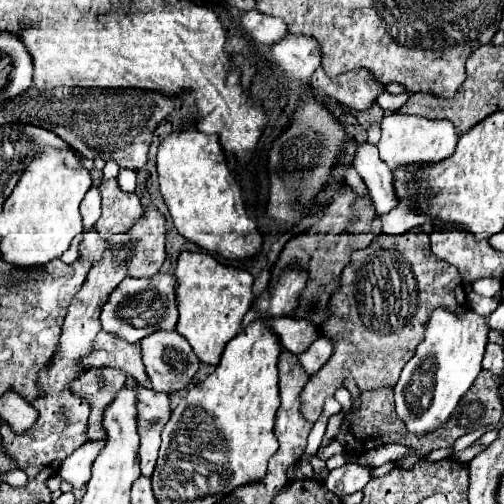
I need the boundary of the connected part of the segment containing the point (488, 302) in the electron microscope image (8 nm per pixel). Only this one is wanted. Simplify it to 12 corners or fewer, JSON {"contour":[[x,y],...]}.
{"contour":[[468,292],[470,308],[480,316],[488,316],[498,300],[482,298]]}

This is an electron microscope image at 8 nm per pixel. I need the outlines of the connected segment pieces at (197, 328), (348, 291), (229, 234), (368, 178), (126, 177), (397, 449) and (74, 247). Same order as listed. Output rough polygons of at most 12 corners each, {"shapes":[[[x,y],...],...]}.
{"shapes":[[[176,260],[176,330],[218,364],[254,300],[246,268]],[[426,232],[352,252],[302,388],[394,388],[438,306],[466,308]],[[194,124],[158,146],[176,230],[244,260],[262,238],[218,136]],[[362,144],[352,164],[364,178],[378,214],[394,200],[392,172],[378,148]],[[120,168],[118,184],[122,190],[134,190],[136,172]],[[384,444],[358,458],[358,464],[382,466],[400,460],[412,448]],[[85,232],[75,236],[70,248],[61,256],[64,263],[71,264],[79,257],[78,245]]]}

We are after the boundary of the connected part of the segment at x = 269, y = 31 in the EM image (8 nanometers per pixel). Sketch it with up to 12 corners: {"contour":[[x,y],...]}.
{"contour":[[246,10],[240,26],[254,42],[272,44],[288,32],[280,18]]}

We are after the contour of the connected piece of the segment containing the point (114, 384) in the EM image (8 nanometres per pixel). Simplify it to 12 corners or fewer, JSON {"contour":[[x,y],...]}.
{"contour":[[90,368],[72,392],[90,402],[88,438],[104,440],[102,416],[127,375]]}

